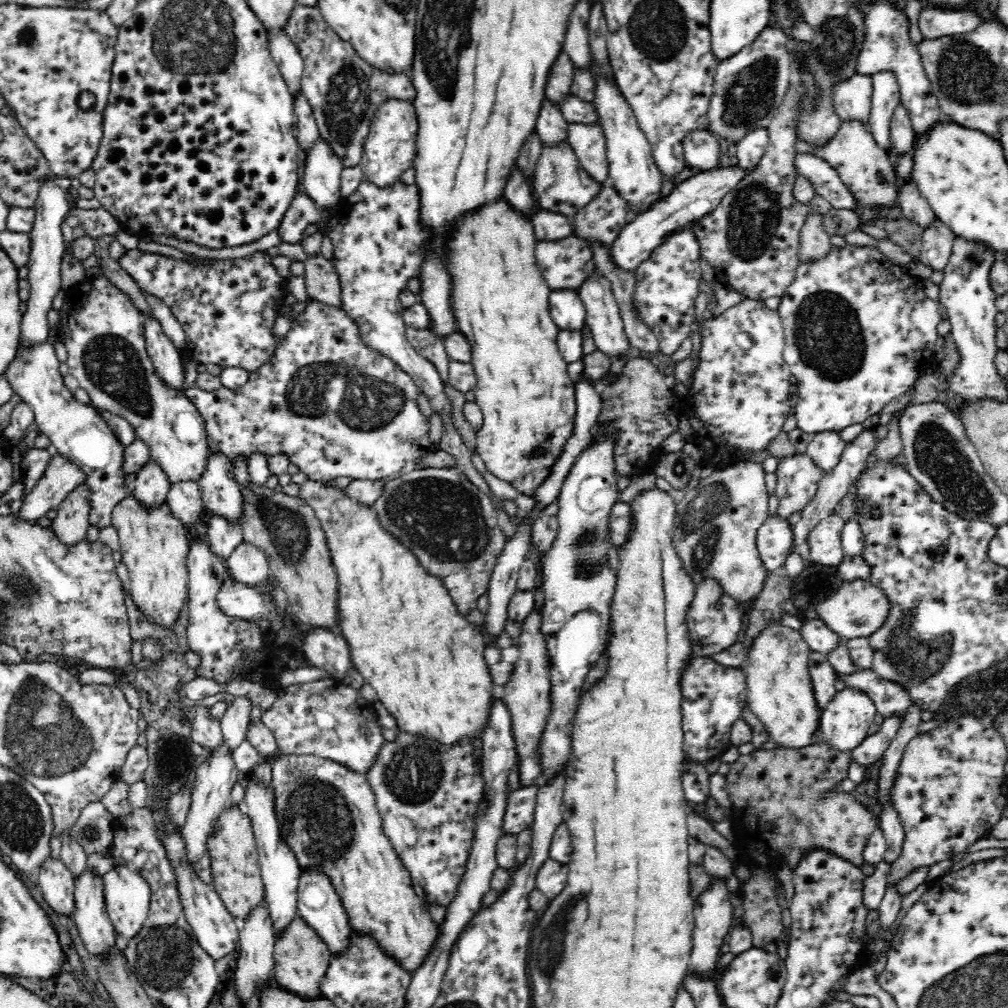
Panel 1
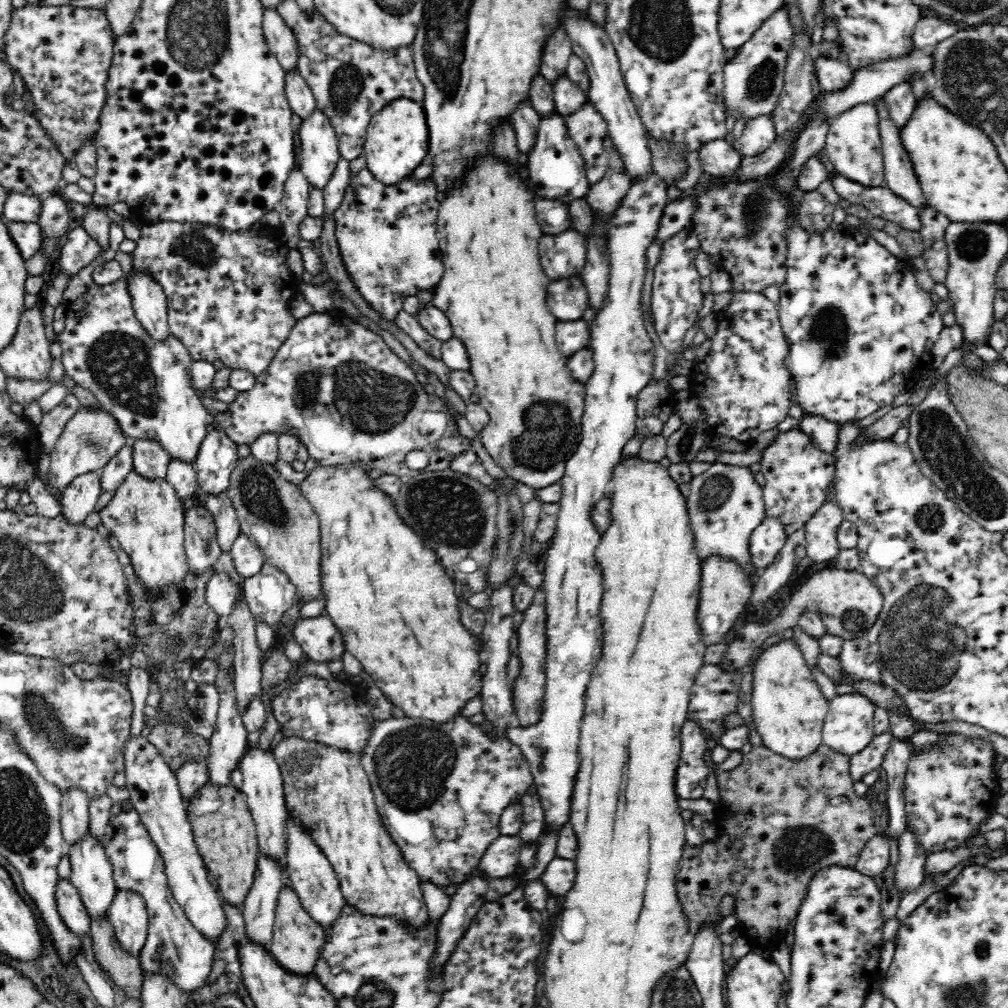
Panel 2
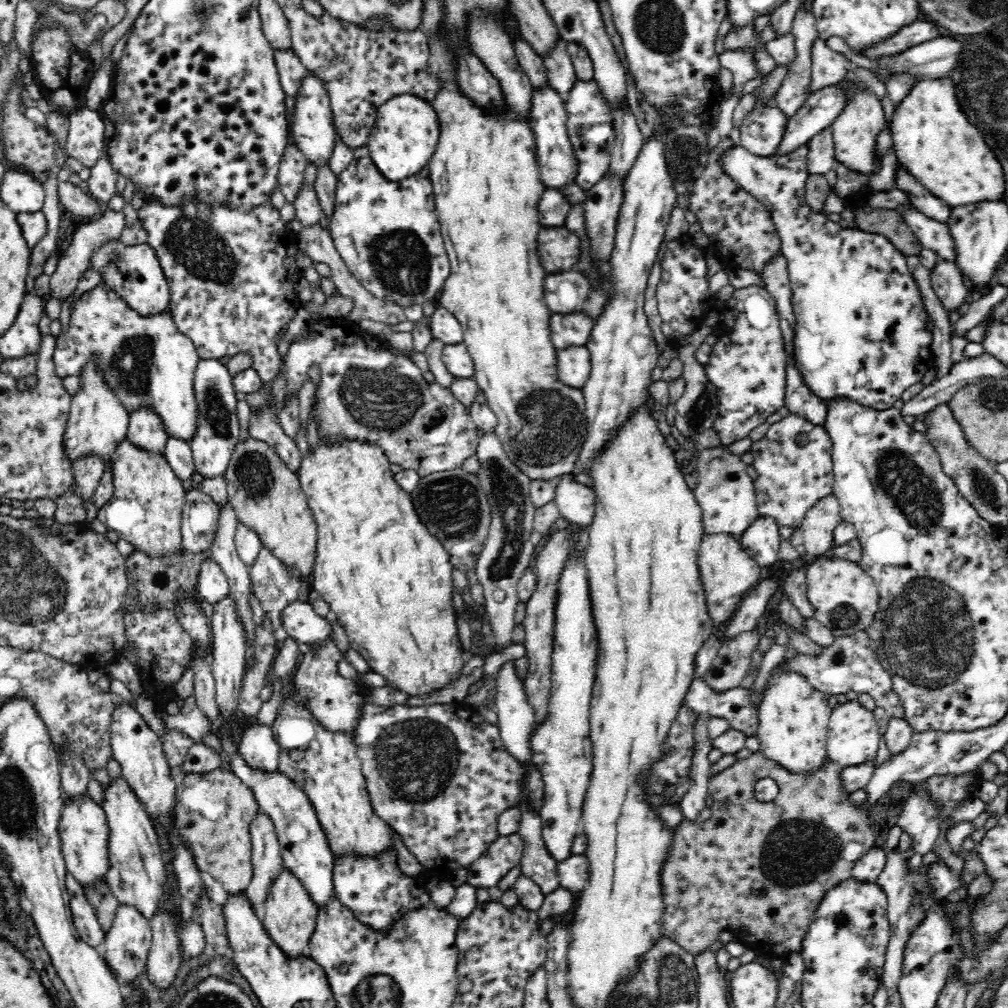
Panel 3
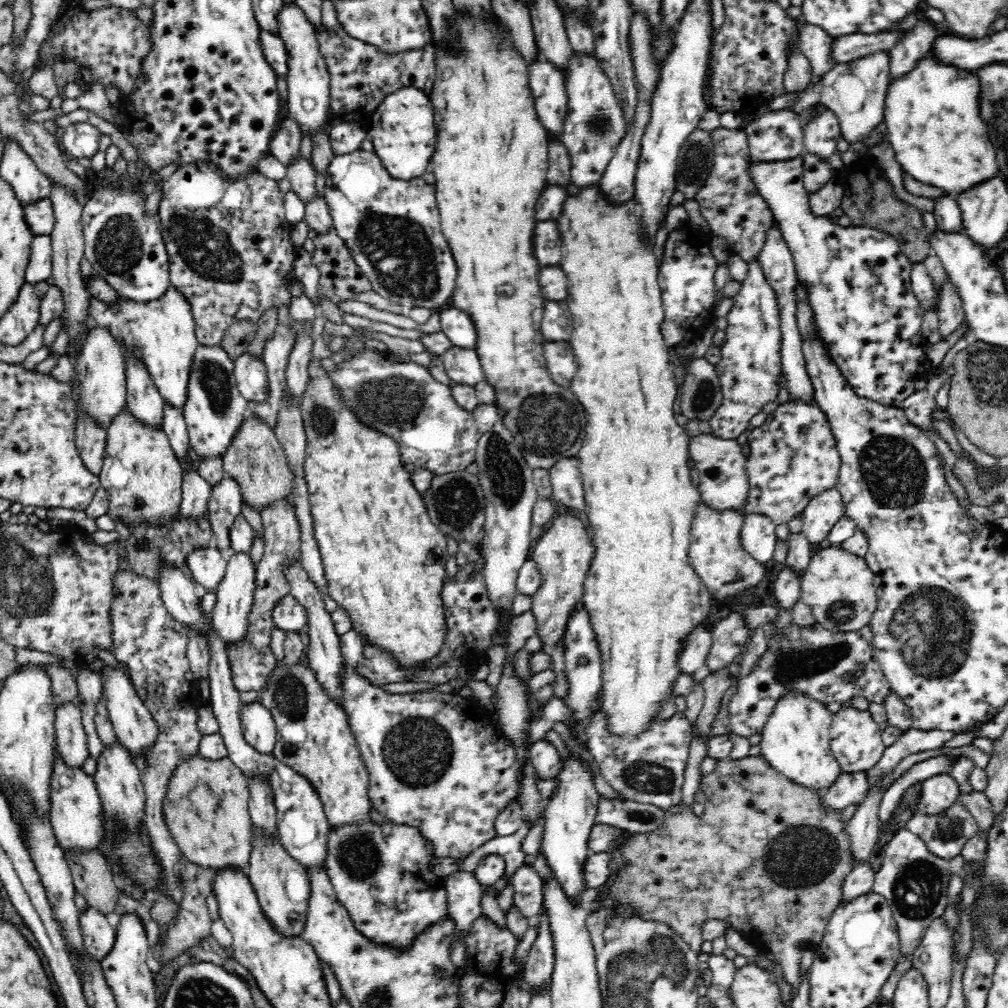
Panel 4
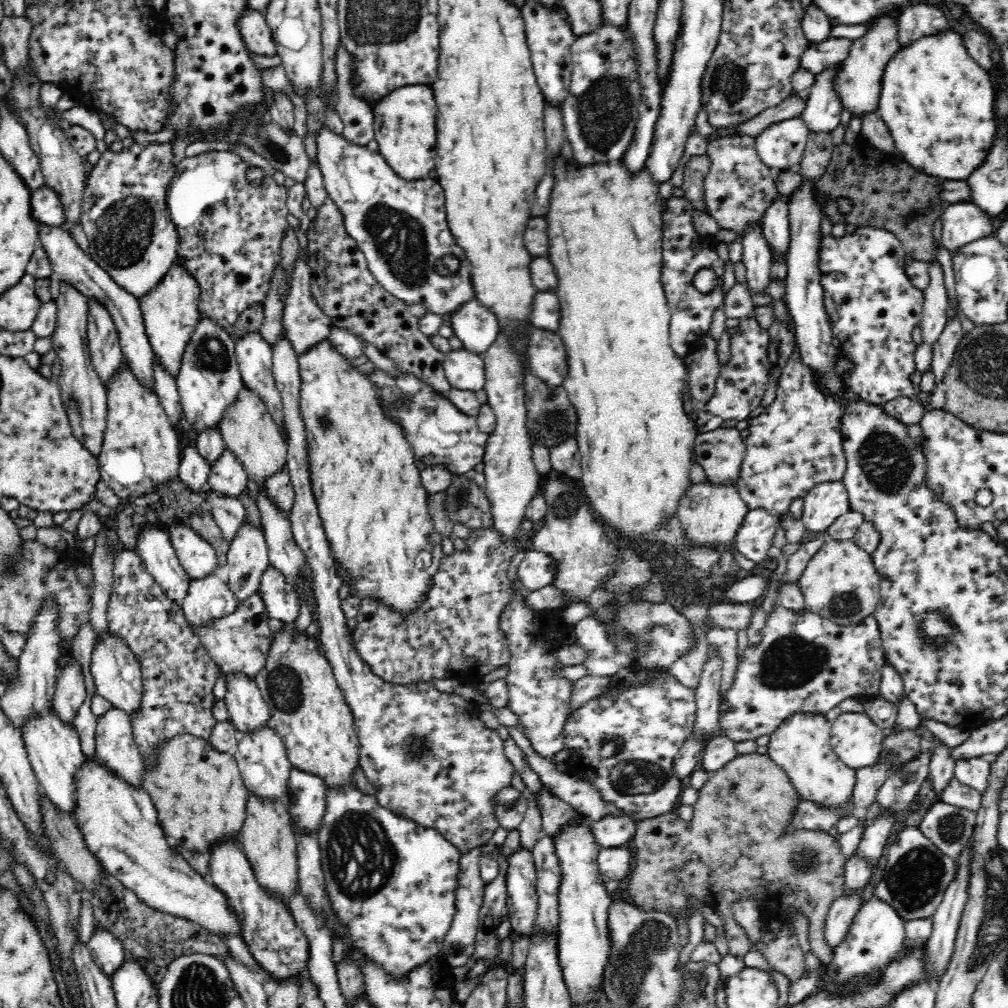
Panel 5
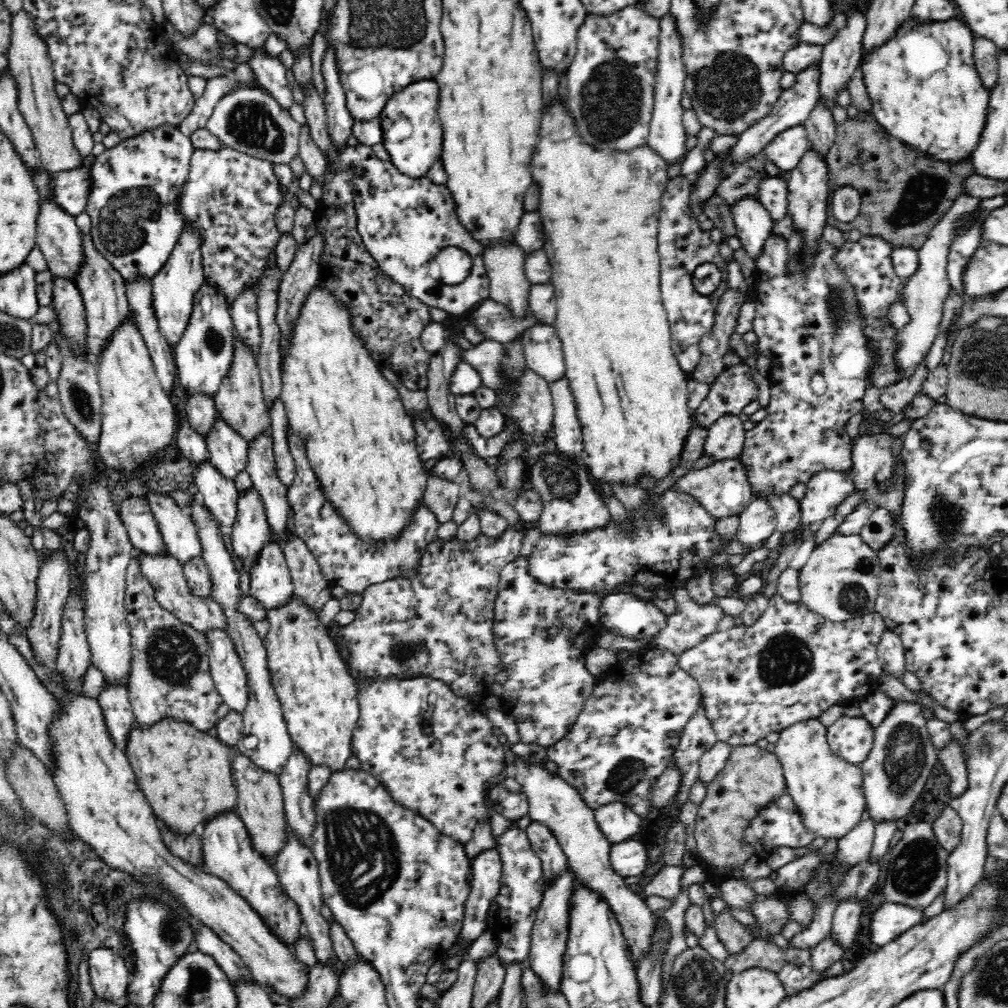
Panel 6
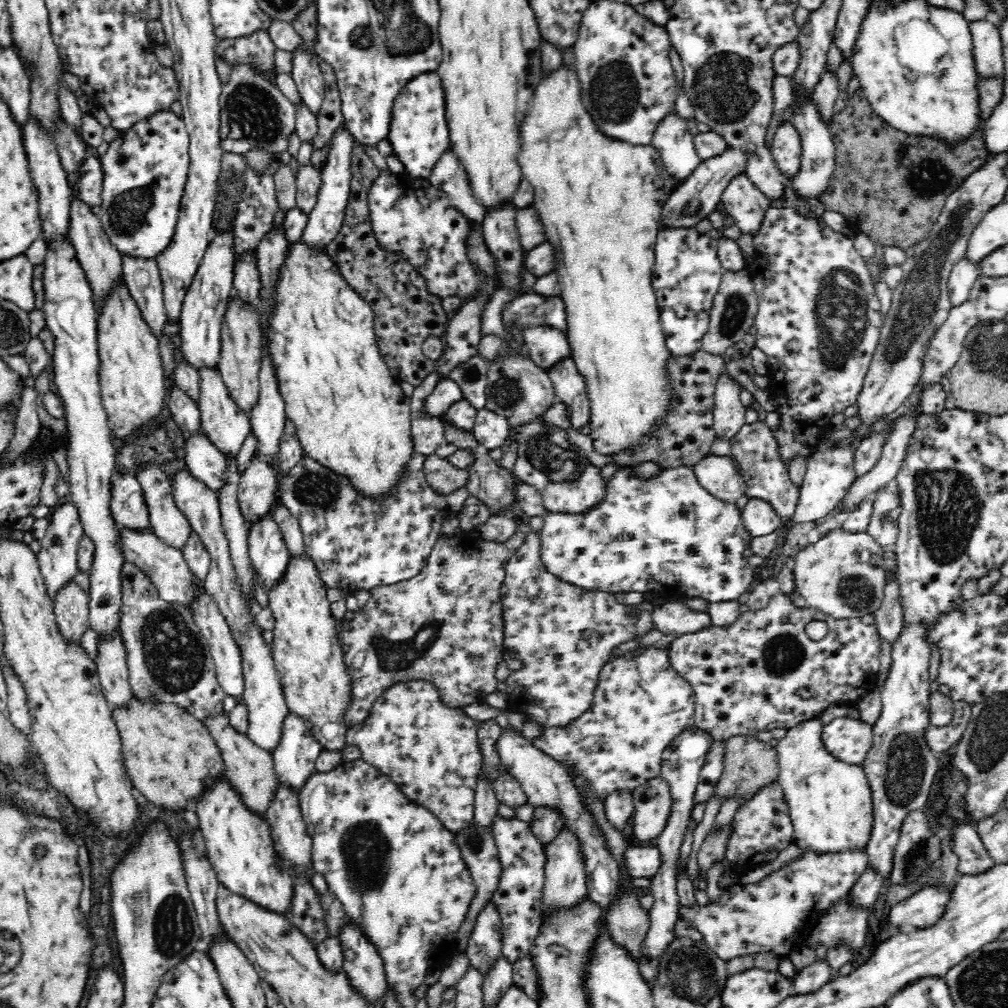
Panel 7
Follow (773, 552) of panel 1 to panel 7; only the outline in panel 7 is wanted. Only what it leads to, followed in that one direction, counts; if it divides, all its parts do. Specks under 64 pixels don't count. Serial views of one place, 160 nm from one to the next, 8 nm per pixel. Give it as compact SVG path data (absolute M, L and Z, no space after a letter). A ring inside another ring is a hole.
M748 498L741 510L742 523L752 538L774 533L781 527L780 517L770 503L759 498Z

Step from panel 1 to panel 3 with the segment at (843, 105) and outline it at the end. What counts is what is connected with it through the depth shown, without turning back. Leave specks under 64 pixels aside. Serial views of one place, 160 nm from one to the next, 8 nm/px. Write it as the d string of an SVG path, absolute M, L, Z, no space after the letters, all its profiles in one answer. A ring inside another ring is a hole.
M818 37L812 47L811 73L813 79L809 90L818 91L842 83L850 71L851 63L846 56L831 50L824 41Z

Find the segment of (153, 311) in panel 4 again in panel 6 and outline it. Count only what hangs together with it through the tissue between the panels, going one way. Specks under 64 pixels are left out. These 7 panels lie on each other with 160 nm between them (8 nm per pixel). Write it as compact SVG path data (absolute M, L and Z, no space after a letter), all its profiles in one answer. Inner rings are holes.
M184 229L164 268L151 280L152 298L150 299L152 299L154 317L158 321L160 333L172 350L178 346L184 336L193 311L194 295L205 283L200 245L202 245L202 240L199 233L195 230L191 232L191 230Z

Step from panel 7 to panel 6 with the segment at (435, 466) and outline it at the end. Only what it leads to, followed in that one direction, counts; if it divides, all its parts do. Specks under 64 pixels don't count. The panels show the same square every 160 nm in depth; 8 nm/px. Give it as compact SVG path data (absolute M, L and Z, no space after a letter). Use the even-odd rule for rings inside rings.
M429 476L423 494L423 503L430 512L436 515L438 524L453 520L453 512L458 499L458 485L454 481Z

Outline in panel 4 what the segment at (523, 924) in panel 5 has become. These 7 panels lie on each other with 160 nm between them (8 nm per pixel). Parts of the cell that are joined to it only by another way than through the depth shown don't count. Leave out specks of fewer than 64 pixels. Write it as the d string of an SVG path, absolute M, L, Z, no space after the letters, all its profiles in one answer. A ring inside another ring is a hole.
M522 865L514 873L513 904L529 920L533 921L543 910L542 882L532 865Z

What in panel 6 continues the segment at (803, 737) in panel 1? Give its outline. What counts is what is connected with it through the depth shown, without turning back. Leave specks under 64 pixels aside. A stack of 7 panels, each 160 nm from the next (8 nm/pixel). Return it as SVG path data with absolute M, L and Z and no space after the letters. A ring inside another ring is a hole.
M818 719L796 722L794 725L781 730L779 734L780 738L774 744L774 754L781 762L787 784L787 793L794 799L800 815L804 817L804 825L822 838L841 839L852 828L856 827L866 814L863 776L859 765L850 764L834 754L827 742L827 728Z

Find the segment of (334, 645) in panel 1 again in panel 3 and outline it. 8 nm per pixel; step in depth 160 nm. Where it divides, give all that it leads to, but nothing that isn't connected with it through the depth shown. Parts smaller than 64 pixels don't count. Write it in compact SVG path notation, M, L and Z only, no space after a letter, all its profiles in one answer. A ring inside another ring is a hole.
M296 600L281 611L282 624L296 642L314 646L331 639L333 633L331 616L322 617L314 613L311 601L302 603Z

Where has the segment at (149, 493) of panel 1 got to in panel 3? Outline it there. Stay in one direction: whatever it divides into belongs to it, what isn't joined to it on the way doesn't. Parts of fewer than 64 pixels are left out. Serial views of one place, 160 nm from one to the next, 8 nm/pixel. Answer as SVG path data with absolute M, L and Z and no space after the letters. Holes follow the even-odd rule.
M146 407L129 414L127 438L134 446L158 455L165 454L165 446L169 439L162 427L160 416Z

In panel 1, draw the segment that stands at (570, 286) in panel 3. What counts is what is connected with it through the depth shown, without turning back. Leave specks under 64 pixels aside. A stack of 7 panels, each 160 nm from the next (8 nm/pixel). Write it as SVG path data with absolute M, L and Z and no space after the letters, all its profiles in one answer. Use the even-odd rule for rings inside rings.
M574 290L551 291L549 311L552 321L560 331L578 332L585 328L586 309L579 293Z

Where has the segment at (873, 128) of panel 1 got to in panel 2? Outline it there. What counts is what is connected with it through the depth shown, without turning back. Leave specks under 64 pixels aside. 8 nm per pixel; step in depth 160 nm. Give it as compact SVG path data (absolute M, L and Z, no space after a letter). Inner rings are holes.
M878 96L870 100L878 113L878 134L882 141L882 154L884 165L884 186L893 194L907 200L914 207L924 207L927 199L922 189L907 150L900 138L900 130L891 119L885 98Z

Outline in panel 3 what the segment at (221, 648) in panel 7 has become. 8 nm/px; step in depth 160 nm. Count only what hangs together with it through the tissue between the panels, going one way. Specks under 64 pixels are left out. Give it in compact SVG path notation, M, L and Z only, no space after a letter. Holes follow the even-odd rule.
M254 720L247 723L241 734L238 746L244 765L262 773L278 771L280 750L272 729L259 726Z

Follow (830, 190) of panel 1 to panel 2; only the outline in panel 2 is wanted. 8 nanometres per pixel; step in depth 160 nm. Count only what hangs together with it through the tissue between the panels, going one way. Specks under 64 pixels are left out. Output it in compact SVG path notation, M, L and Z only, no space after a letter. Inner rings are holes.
M827 172L826 178L836 194L850 206L862 206L870 217L880 217L910 231L920 231L919 208L893 194L889 188L868 187L852 182L838 172Z

